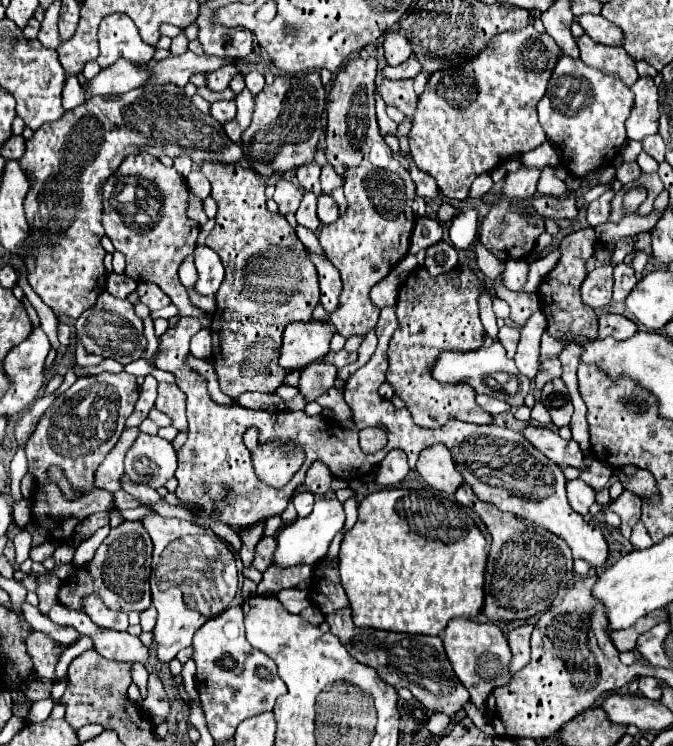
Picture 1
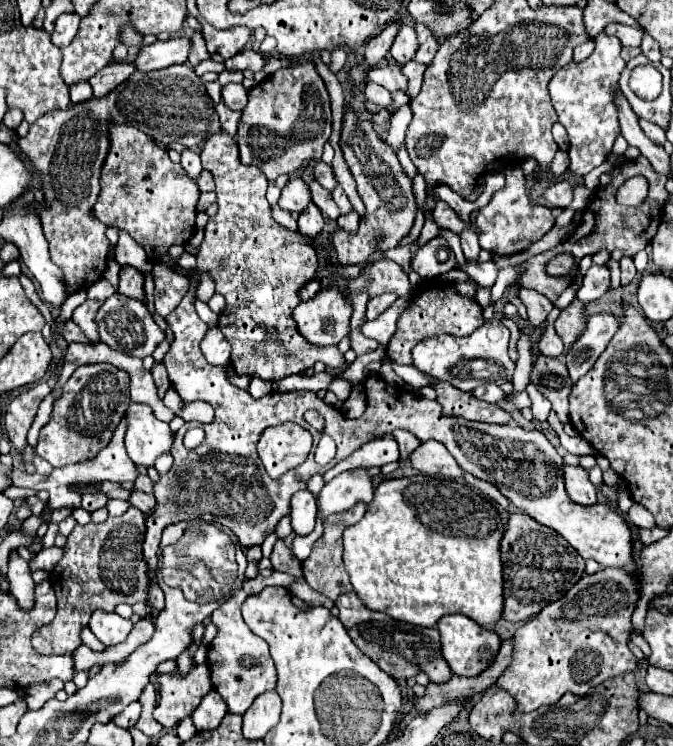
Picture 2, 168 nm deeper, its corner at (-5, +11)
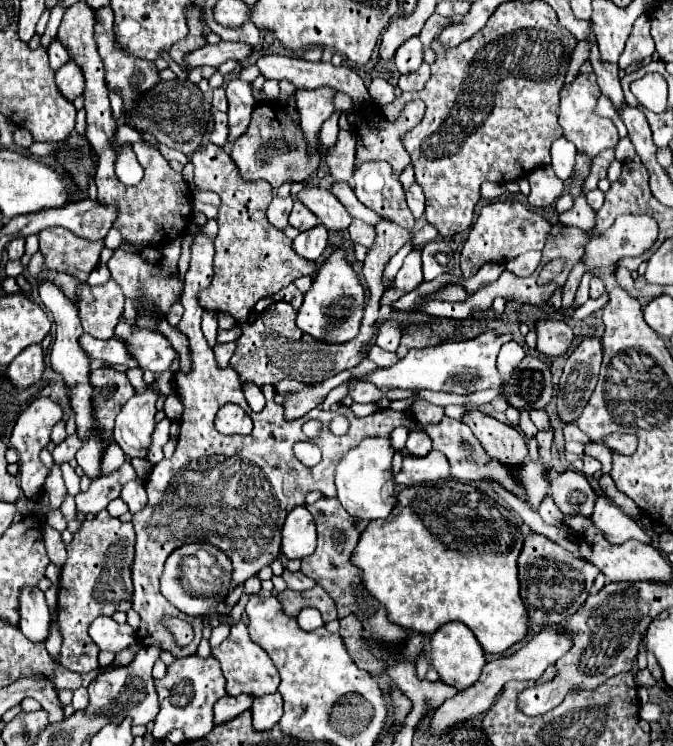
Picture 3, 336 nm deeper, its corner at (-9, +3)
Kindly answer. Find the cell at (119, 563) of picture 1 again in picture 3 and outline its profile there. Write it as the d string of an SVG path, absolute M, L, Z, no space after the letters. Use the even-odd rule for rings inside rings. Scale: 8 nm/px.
M98 511L92 521L84 521L82 527L74 533L70 545L66 545L68 561L62 567L60 577L60 597L58 597L58 623L62 629L62 653L60 665L74 673L88 673L98 669L98 647L90 641L88 627L90 623L102 615L102 607L106 605L106 615L110 617L118 609L118 601L122 601L122 611L132 609L132 581L130 581L130 565L134 561L134 527L130 523L122 523L120 519L110 517L108 511Z

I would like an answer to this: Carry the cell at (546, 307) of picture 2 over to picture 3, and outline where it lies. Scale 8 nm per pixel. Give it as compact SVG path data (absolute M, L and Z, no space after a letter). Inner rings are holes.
M540 321L536 325L536 333L538 333L538 351L548 355L548 357L560 357L564 353L568 353L574 333L572 329L564 323L564 321Z

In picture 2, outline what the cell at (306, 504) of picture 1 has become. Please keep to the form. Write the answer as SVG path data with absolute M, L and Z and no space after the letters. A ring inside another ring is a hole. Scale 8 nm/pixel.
M308 489L294 493L290 515L292 515L294 533L298 535L310 533L316 523L316 497Z

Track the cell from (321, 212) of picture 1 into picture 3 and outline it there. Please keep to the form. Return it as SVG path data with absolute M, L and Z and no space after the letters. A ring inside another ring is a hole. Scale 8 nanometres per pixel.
M304 187L298 195L298 201L304 203L318 219L320 223L330 231L344 231L352 223L350 213L344 209L344 205L326 189L318 187Z

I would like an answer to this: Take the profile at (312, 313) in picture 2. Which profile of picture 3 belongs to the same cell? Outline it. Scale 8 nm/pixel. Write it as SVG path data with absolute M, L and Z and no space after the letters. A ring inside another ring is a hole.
M338 245L338 247L334 247L332 255L322 263L322 267L318 269L318 273L314 277L312 287L306 291L304 303L298 309L296 325L304 333L316 337L318 341L346 343L358 335L358 327L360 327L360 321L364 315L364 303L366 303L364 287L362 287L358 275L354 273L350 261L346 259L346 247ZM326 311L350 311L350 317L338 319L338 317L326 315Z

